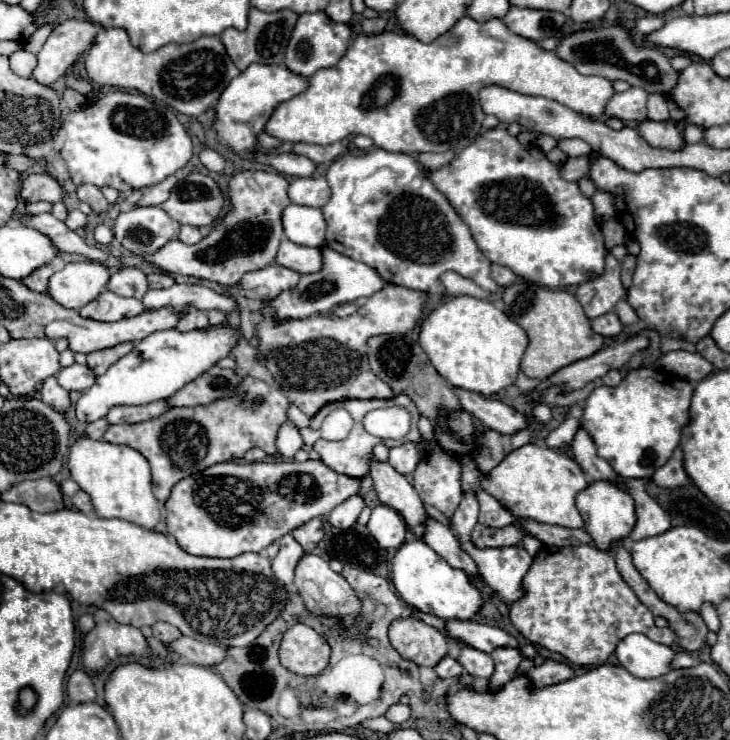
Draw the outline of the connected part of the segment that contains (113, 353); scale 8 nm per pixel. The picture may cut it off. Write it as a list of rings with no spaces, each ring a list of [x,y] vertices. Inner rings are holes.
[[[124,343],[124,345],[116,345],[112,349],[100,349],[96,353],[88,353],[88,367],[92,369],[94,375],[104,375],[108,371],[108,367],[112,363],[116,363],[120,357],[124,357],[126,353],[130,353],[134,347],[134,343]]]

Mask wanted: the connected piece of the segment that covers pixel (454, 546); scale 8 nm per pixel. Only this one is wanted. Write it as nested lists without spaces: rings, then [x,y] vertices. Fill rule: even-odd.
[[[428,517],[428,521],[424,521],[424,533],[420,535],[420,541],[424,541],[428,547],[432,547],[442,559],[446,559],[452,567],[466,571],[470,577],[478,575],[476,563],[470,559],[468,553],[464,553],[458,545],[458,539],[454,537],[452,529],[438,523],[436,519]]]

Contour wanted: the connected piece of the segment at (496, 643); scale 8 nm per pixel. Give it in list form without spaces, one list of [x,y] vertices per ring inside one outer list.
[[[446,621],[444,623],[444,633],[456,641],[462,641],[474,649],[480,649],[484,653],[490,653],[496,647],[518,647],[518,641],[508,635],[506,631],[492,627],[492,625],[482,625],[476,621]]]

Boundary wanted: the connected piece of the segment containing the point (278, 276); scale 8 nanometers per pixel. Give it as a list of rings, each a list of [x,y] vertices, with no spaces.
[[[268,265],[260,271],[250,271],[242,277],[244,295],[252,301],[274,299],[280,291],[292,289],[298,283],[300,275],[282,265]]]

